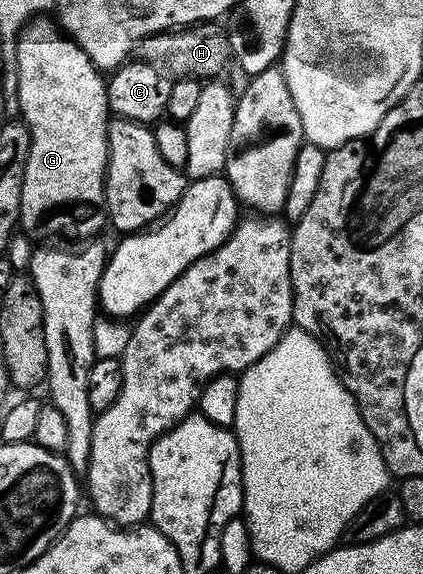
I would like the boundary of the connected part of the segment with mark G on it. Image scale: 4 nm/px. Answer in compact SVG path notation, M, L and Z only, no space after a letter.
M35 16L25 23L17 40L17 66L20 113L32 141L24 165L18 226L24 234L35 236L50 233L53 222L68 234L75 206L81 210L82 221L92 222L96 218L92 206L99 207L104 200L108 83L90 56L48 16Z

